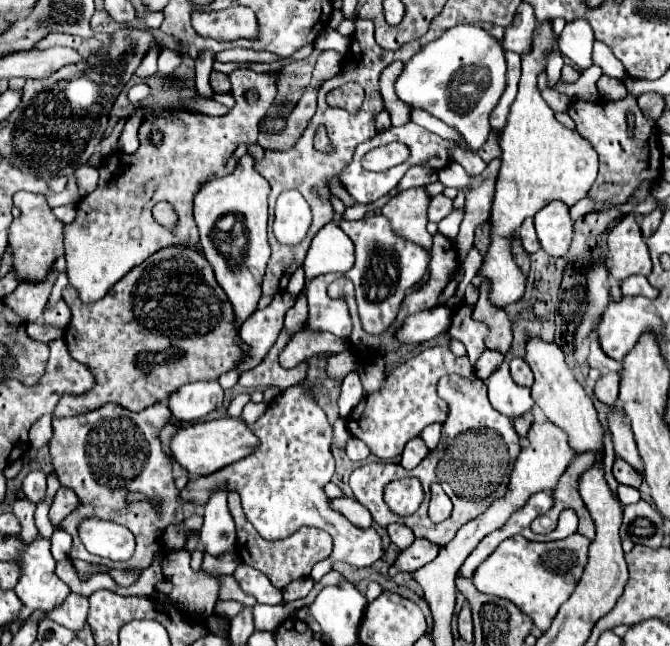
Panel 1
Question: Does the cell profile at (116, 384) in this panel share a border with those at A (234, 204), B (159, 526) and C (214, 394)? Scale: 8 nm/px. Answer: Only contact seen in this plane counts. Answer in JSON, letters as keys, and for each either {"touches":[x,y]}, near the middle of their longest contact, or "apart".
{"A":{"touches":[222,289]},"B":{"touches":[111,404]},"C":{"touches":[188,383]}}

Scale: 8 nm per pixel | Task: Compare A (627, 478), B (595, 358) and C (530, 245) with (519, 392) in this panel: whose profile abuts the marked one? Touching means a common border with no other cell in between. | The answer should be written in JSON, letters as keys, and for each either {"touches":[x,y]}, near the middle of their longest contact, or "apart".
{"A":"apart","B":"apart","C":"apart"}

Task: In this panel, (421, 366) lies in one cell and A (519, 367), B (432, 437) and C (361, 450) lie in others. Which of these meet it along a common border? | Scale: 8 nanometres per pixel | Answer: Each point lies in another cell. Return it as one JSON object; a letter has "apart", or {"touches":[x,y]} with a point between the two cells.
{"A":"apart","B":{"touches":[428,425]},"C":{"touches":[363,442]}}

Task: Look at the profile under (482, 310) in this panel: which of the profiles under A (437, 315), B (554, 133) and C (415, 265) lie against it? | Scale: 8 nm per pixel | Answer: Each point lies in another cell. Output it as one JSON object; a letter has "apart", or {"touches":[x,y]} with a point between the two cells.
{"A":"apart","B":{"touches":[492,304]},"C":"apart"}

